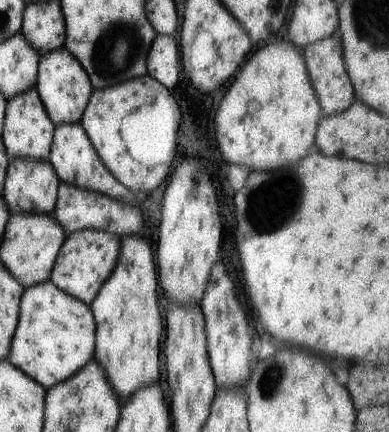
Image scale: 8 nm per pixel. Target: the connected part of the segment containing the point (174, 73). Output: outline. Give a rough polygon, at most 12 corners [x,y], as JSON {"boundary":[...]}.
{"boundary":[[157,34],[148,76],[174,88],[180,80],[180,47]]}

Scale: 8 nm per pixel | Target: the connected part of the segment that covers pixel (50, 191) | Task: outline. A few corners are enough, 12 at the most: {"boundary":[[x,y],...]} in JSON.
{"boundary":[[9,158],[10,214],[52,214],[60,178],[50,161]]}

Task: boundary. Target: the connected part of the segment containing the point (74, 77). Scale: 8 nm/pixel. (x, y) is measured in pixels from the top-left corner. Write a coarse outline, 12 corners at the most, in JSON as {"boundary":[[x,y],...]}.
{"boundary":[[64,47],[41,54],[35,87],[56,126],[80,124],[95,89]]}

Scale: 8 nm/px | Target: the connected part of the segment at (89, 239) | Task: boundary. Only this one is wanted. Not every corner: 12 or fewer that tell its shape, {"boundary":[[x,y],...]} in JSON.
{"boundary":[[67,234],[50,280],[90,304],[120,256],[117,234]]}

